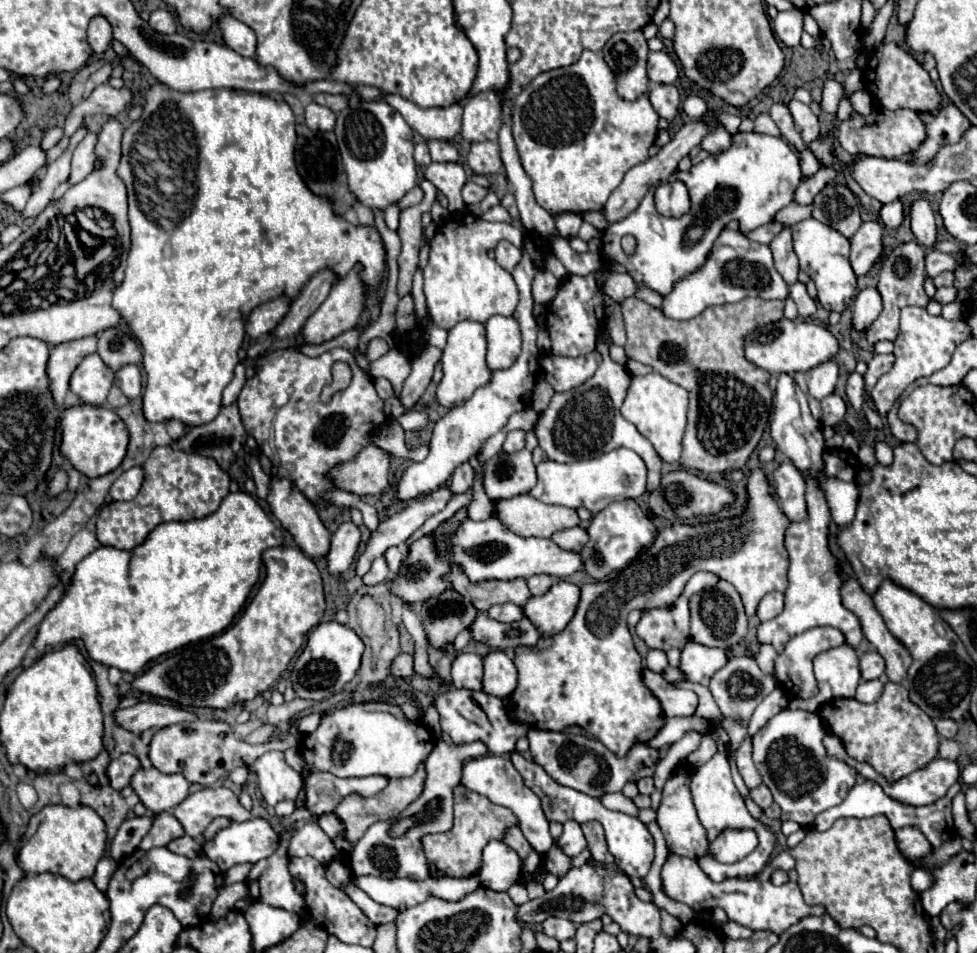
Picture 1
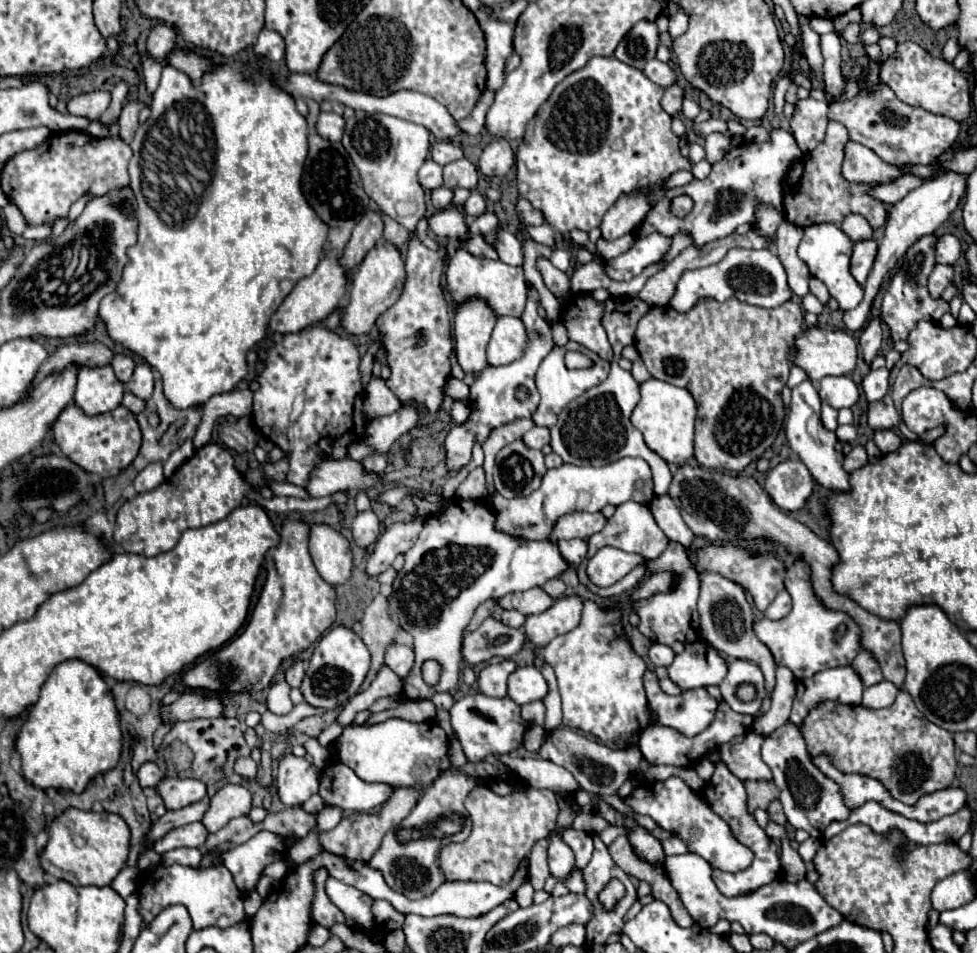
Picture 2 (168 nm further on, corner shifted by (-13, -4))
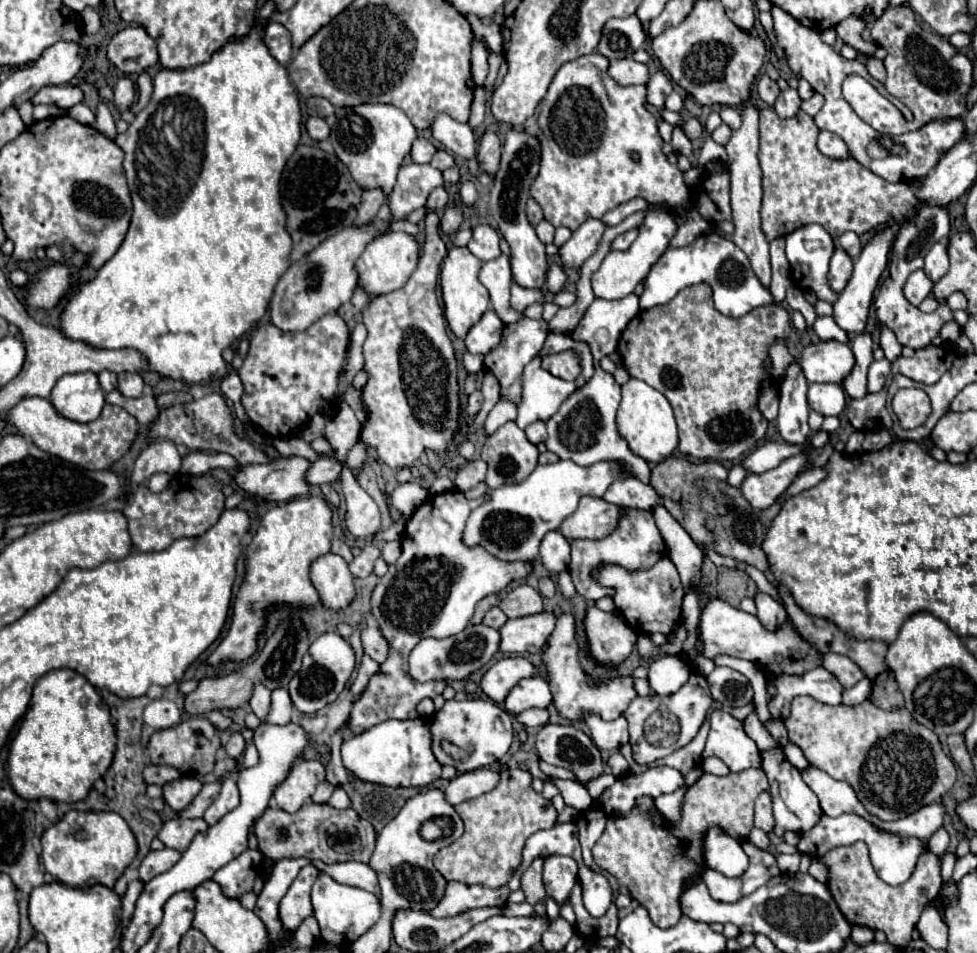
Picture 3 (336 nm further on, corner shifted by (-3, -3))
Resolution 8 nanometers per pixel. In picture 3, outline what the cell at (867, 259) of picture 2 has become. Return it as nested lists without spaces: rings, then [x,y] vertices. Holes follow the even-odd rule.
[[[837,249],[831,257],[831,269],[829,269],[829,283],[831,289],[835,289],[837,293],[841,293],[847,285],[847,281],[851,279],[853,273],[853,259],[847,251]]]

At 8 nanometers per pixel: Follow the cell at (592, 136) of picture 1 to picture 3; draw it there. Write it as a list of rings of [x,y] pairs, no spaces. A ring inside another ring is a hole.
[[[599,53],[563,63],[534,113],[538,115],[537,125],[545,137],[545,143],[541,143],[541,167],[529,195],[541,205],[545,221],[553,227],[563,225],[575,231],[585,219],[601,219],[605,213],[633,197],[643,197],[649,203],[665,201],[671,207],[681,207],[691,197],[691,189],[683,181],[683,171],[677,165],[671,165],[661,151],[663,139],[659,135],[659,121],[645,107],[645,85],[621,87],[607,69],[609,59]],[[633,153],[639,157],[637,161],[631,157]]]

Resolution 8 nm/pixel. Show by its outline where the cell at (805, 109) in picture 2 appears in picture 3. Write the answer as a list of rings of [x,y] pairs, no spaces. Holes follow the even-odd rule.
[[[785,89],[781,91],[777,103],[773,105],[773,109],[777,111],[779,117],[783,119],[791,119],[791,117],[797,117],[797,113],[801,111],[801,97],[795,89]]]

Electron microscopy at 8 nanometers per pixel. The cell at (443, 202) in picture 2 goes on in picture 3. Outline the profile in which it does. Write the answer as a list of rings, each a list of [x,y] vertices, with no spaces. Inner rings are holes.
[[[437,187],[437,189],[431,191],[431,195],[429,195],[429,199],[427,199],[427,209],[439,213],[439,211],[443,211],[443,209],[447,207],[447,203],[449,203],[447,191],[445,191],[443,187]]]

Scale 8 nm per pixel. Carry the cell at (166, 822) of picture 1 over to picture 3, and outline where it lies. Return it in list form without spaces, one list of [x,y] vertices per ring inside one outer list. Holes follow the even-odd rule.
[[[175,817],[161,827],[157,839],[163,841],[165,847],[171,847],[171,849],[177,849],[183,853],[189,847],[189,843],[193,841],[193,837],[205,829],[207,829],[207,823],[203,819],[179,819],[179,817]]]

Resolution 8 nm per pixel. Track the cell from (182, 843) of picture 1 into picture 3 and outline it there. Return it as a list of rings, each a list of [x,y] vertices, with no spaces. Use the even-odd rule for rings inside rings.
[[[161,849],[161,851],[149,851],[149,855],[141,861],[139,867],[139,879],[143,883],[151,881],[153,877],[157,877],[159,873],[169,871],[177,861],[181,859],[181,853],[175,849]]]

